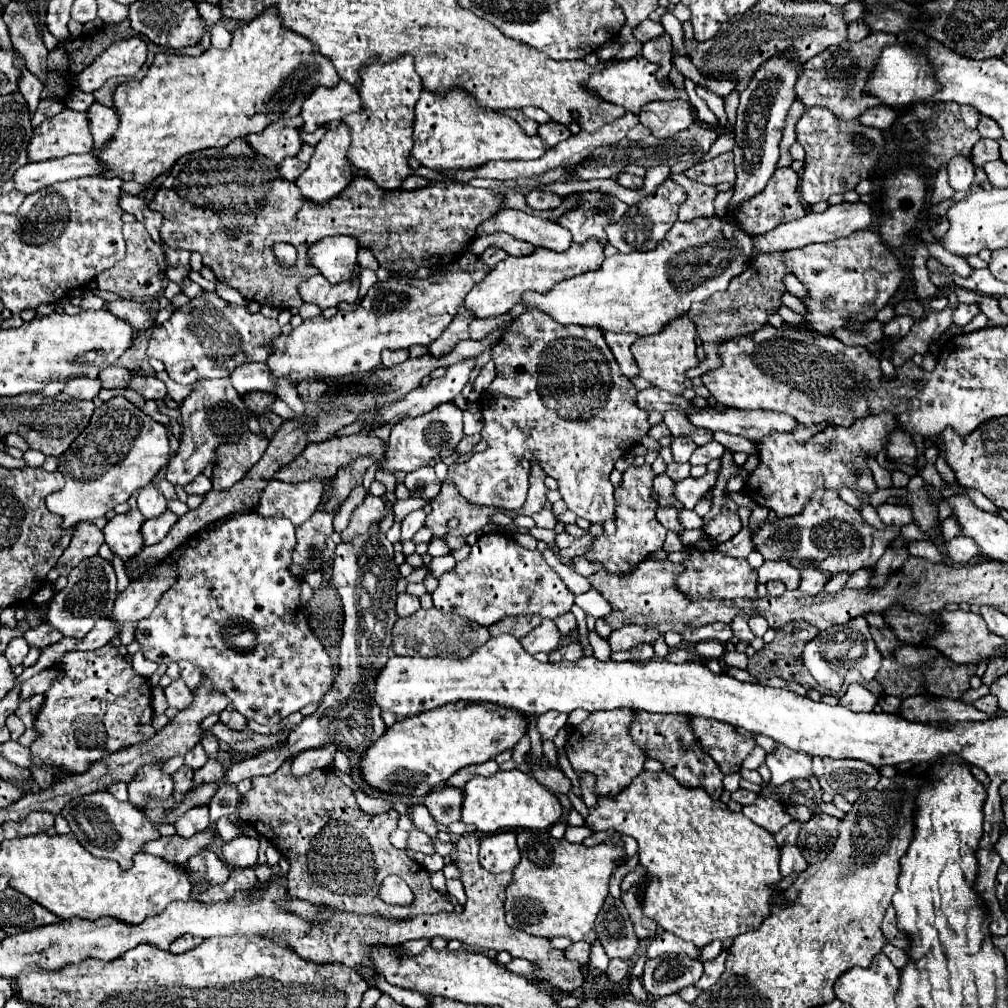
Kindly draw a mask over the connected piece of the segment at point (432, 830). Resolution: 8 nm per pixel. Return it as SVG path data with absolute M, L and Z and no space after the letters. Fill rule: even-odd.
M413 806L411 810L409 810L409 814L411 814L411 820L413 820L413 824L415 824L415 828L419 828L421 832L425 832L429 838L437 838L437 832L439 832L439 828L437 828L437 824L435 824L435 820L431 818L431 814L427 812L427 808L425 806Z

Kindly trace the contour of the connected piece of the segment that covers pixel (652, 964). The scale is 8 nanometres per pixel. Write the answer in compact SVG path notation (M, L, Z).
M685 954L663 956L645 962L643 986L653 998L675 994L685 986L693 986L703 974L703 964Z

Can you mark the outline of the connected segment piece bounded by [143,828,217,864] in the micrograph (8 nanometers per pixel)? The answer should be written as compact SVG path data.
M207 828L191 838L183 838L183 836L171 836L171 838L159 838L153 842L147 842L143 848L145 852L153 854L153 856L161 856L169 862L177 862L177 864L187 864L187 860L193 854L199 854L199 850L205 850L213 844L215 840L215 828Z

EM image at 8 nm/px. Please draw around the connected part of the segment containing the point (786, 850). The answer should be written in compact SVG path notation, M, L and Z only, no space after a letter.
M781 846L781 874L789 876L793 872L803 872L807 862L797 846Z

